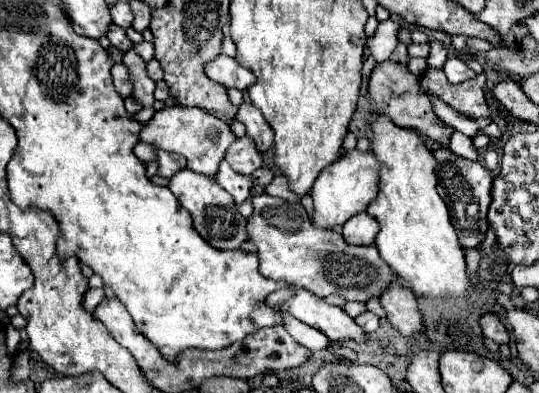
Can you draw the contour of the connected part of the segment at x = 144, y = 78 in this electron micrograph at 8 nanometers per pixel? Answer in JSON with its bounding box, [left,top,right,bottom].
[122,49,154,105]

